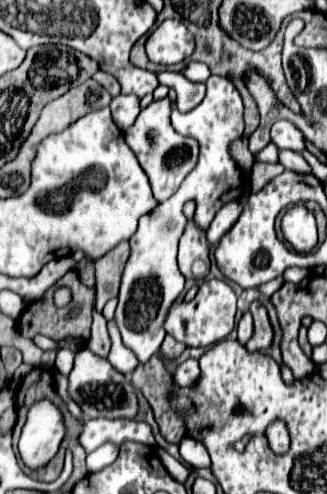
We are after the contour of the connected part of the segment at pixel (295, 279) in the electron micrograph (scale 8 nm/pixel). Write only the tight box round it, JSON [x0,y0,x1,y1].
[284,267,308,283]

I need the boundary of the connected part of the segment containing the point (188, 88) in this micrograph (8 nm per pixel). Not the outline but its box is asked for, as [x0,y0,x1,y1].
[158,73,206,113]

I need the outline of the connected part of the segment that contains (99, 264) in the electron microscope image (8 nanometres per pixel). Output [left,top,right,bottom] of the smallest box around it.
[94,241,130,281]

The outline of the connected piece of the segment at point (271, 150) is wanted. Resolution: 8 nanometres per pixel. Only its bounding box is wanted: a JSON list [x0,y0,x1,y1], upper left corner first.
[256,143,278,163]

